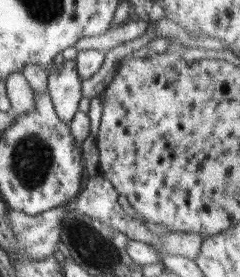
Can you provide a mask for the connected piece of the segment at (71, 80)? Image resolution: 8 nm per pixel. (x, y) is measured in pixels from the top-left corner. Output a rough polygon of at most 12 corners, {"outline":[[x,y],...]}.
{"outline":[[76,60],[48,71],[47,90],[58,118],[71,122],[82,97]]}

